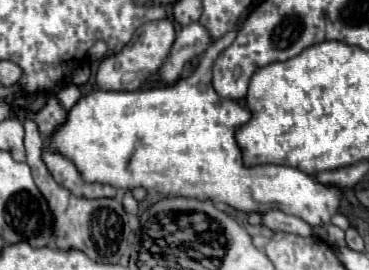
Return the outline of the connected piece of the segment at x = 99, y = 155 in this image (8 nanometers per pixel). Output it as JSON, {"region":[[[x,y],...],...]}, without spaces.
{"region":[[[239,22],[235,24],[235,28],[231,32],[227,32],[223,38],[215,40],[209,50],[203,54],[197,70],[185,78],[185,80],[179,80],[177,84],[173,86],[157,86],[157,88],[143,88],[143,90],[137,90],[137,92],[105,92],[105,90],[91,90],[89,94],[81,96],[79,102],[67,112],[67,122],[63,122],[63,126],[57,126],[55,128],[55,134],[51,134],[51,142],[49,142],[49,150],[55,150],[59,154],[63,154],[65,158],[69,158],[75,168],[79,170],[79,174],[83,174],[83,180],[85,182],[99,182],[99,184],[109,184],[109,186],[115,186],[115,188],[125,188],[125,190],[131,190],[135,186],[143,186],[145,190],[157,190],[161,194],[171,194],[171,196],[187,196],[187,198],[197,198],[197,200],[205,200],[205,198],[211,198],[213,202],[227,202],[229,206],[233,206],[235,210],[239,212],[259,212],[259,214],[265,214],[269,210],[281,210],[285,214],[293,214],[293,216],[299,216],[303,218],[305,222],[313,224],[313,226],[325,226],[329,224],[331,216],[337,212],[339,208],[339,200],[341,200],[341,192],[339,188],[335,186],[325,186],[321,182],[315,180],[315,176],[309,176],[297,168],[291,168],[291,166],[275,166],[275,164],[263,164],[263,166],[253,166],[253,168],[245,168],[243,166],[243,160],[241,160],[241,148],[237,146],[235,142],[235,130],[245,124],[249,120],[249,110],[235,102],[235,100],[225,100],[225,98],[219,98],[217,92],[213,90],[211,86],[211,68],[213,68],[213,62],[215,58],[219,56],[221,50],[225,50],[237,36],[237,30],[239,30]]]}

